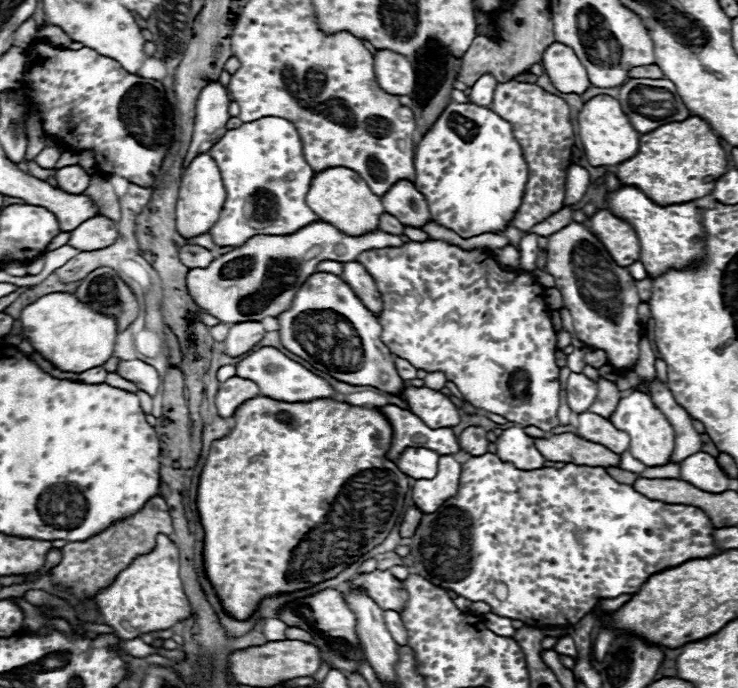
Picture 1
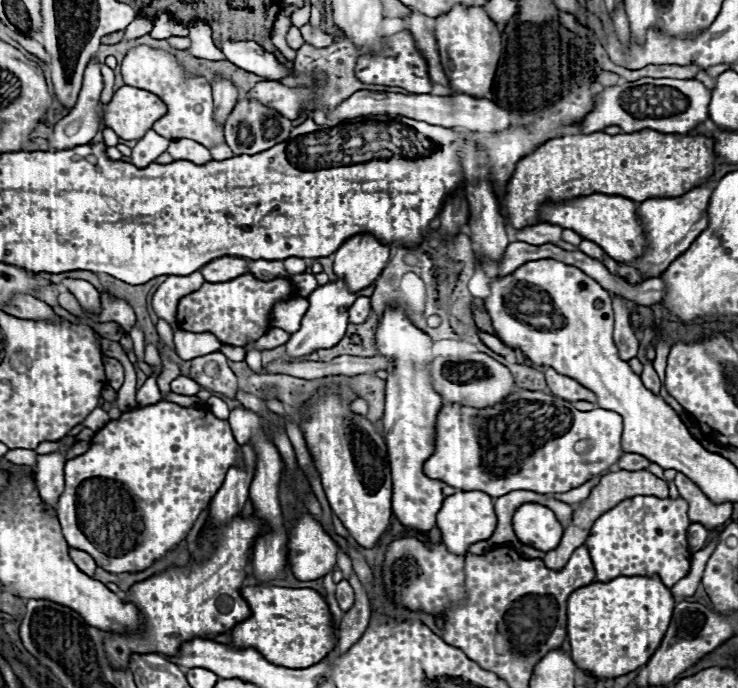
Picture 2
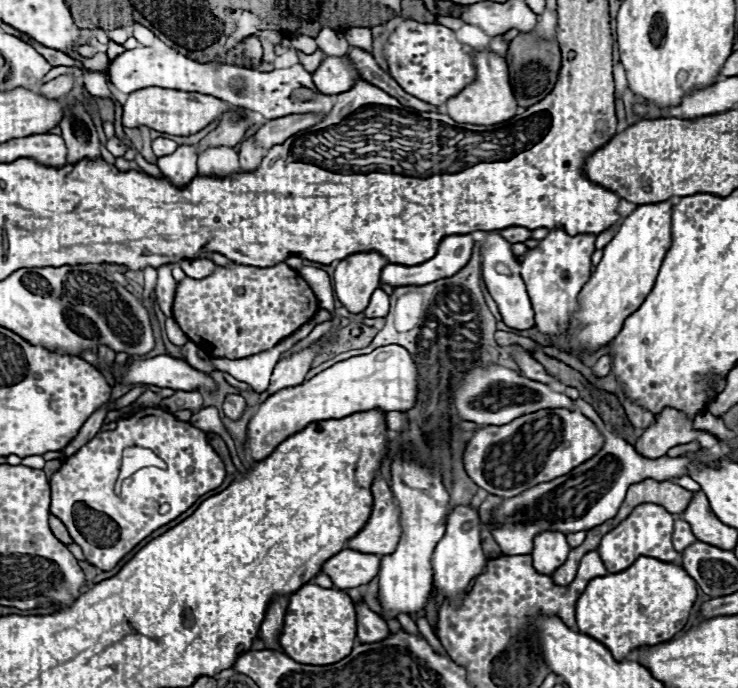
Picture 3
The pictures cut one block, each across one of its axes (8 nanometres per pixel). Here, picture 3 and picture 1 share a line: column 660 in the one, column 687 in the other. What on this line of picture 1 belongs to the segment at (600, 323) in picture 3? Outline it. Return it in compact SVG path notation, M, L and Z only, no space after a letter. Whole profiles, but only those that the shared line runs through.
M620 186L604 196L606 210L626 220L640 240L640 262L646 272L662 274L668 266L686 266L704 258L704 228L700 226L700 208L694 202L660 206L634 186Z

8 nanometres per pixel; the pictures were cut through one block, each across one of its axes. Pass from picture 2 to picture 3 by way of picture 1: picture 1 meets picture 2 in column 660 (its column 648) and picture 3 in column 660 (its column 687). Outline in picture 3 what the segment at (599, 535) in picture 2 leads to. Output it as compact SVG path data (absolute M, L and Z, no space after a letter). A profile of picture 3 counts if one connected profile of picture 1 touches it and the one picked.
M640 504L632 510L628 518L624 518L616 528L602 536L598 554L608 572L622 572L632 566L640 556L650 556L662 562L676 562L678 552L672 546L672 532L674 532L674 516L666 512L660 504Z

